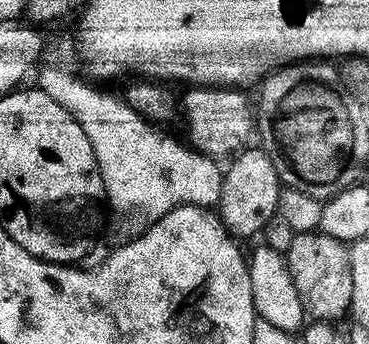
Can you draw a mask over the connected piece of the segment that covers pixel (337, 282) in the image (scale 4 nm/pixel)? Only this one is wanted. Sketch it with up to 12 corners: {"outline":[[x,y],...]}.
{"outline":[[295,232],[284,255],[300,302],[315,321],[350,312],[345,243]]}

